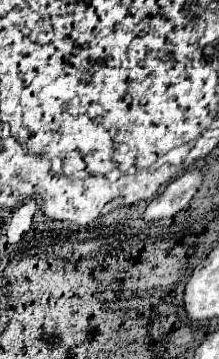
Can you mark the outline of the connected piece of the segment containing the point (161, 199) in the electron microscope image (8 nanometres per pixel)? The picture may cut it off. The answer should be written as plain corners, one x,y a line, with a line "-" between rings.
188,170
180,178
172,180
160,194
156,194
148,202
144,210
144,220
146,222
164,220
164,218
172,218
174,214
178,214
196,194
200,182
202,182
200,170

